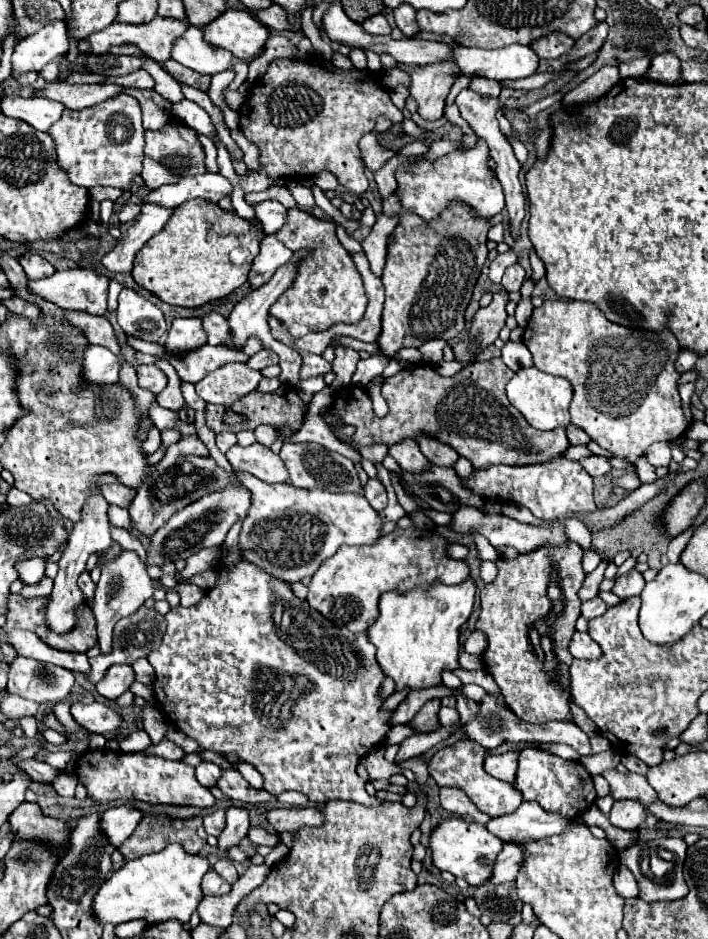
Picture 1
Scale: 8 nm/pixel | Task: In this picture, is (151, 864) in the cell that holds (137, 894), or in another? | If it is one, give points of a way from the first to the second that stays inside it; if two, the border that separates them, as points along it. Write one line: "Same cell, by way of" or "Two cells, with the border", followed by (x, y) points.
Same cell, by way of (146, 886)

